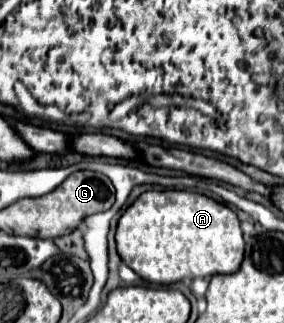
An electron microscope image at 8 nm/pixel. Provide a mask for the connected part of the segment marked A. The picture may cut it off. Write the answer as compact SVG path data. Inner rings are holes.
M144 192L118 220L118 254L142 280L174 284L184 278L234 274L244 258L244 238L238 216L226 206L198 192Z

